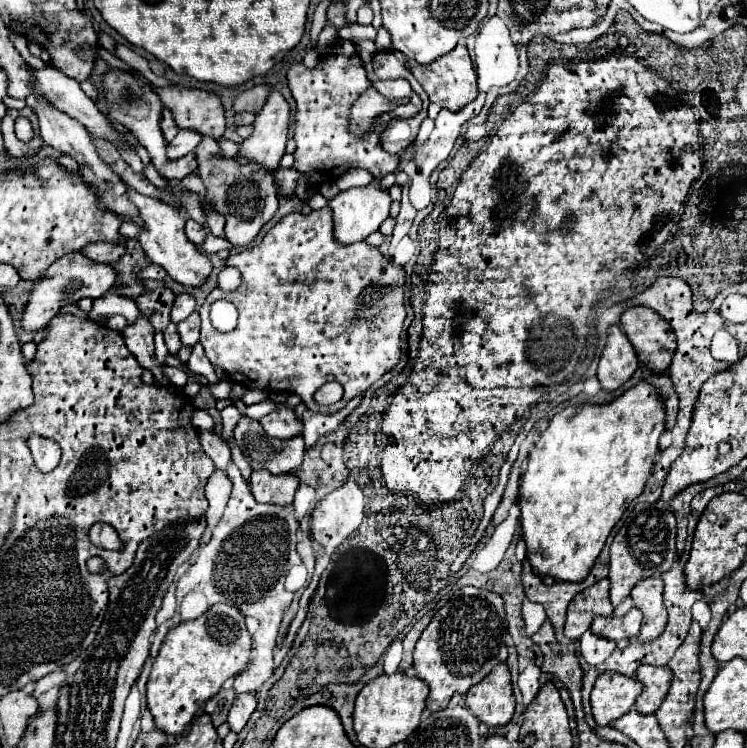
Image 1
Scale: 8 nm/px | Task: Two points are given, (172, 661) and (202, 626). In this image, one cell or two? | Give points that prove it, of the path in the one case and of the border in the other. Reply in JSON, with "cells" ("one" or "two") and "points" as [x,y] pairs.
{"cells":"one","points":[[175,656],[184,629]]}

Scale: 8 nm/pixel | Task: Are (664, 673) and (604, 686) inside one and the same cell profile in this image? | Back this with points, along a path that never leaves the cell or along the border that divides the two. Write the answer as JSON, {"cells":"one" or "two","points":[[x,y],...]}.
{"cells":"two","points":[[634,708],[635,701],[643,692],[644,687],[644,685],[636,678],[635,675]]}

